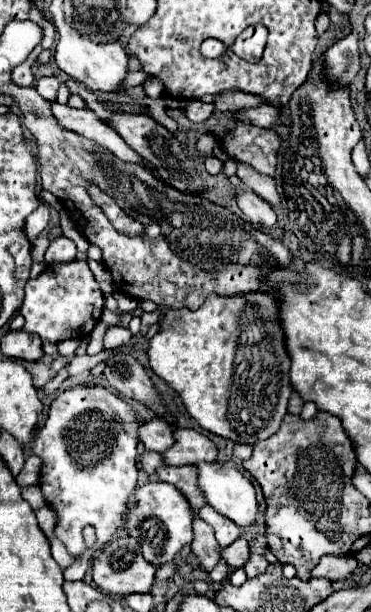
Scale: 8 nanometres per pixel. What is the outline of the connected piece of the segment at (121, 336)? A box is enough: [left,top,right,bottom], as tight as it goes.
[104,327,130,349]

